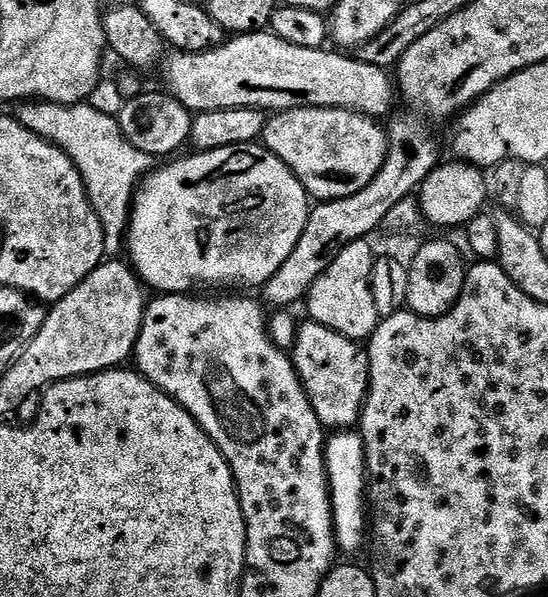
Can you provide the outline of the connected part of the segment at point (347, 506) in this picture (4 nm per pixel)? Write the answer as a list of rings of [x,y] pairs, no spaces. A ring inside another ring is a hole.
[[[341,430],[338,431],[336,434],[330,435],[325,446],[325,465],[327,466],[327,470],[329,471],[330,495],[333,498],[333,531],[337,534],[338,549],[340,549],[342,553],[357,552],[361,548],[361,543],[363,543],[364,540],[366,543],[367,540],[367,473],[365,470],[365,441],[362,440],[360,435],[358,435],[358,433],[353,430]]]

